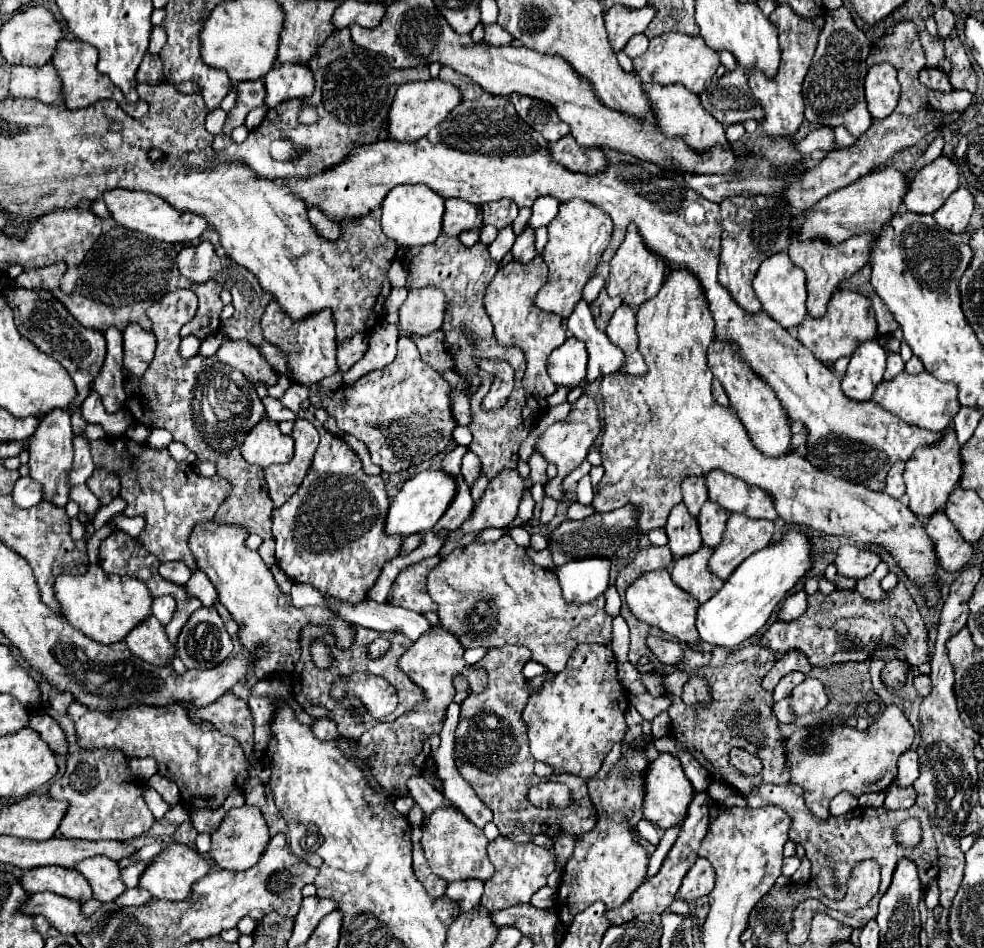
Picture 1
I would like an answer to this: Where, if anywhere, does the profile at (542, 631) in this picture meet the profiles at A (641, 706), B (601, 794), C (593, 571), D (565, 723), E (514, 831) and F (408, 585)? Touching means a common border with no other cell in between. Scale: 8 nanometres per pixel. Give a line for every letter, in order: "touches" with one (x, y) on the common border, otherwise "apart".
A: apart
B: apart
C: touches (564, 598)
D: touches (575, 647)
E: touches (513, 644)
F: touches (427, 589)

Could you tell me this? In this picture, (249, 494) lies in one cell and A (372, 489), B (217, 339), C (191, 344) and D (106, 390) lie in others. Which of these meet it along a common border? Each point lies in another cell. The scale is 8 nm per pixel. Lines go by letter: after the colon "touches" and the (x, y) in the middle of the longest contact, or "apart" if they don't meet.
A: touches (273, 535)
B: touches (205, 356)
C: touches (179, 353)
D: touches (124, 391)

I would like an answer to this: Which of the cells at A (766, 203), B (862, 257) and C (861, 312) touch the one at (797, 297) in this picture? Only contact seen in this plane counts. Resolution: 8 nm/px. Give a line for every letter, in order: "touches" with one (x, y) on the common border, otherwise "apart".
A: touches (755, 275)
B: touches (804, 275)
C: touches (800, 322)

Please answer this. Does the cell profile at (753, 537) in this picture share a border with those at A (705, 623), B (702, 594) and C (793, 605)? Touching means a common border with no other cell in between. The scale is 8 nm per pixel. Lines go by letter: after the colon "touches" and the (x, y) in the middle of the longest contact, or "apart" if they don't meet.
A: touches (746, 558)
B: touches (710, 570)
C: apart

